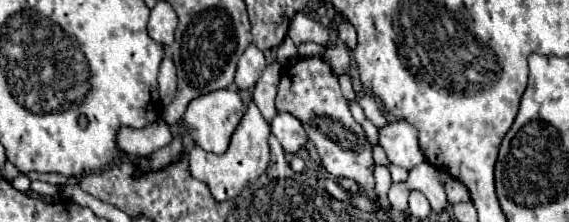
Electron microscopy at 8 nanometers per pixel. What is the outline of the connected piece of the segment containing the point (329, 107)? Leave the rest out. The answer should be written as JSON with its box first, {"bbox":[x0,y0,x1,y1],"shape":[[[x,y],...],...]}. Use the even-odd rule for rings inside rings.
{"bbox":[275,58,375,194],"shape":[[[297,58],[285,68],[275,106],[279,112],[293,114],[305,128],[309,142],[315,144],[323,168],[335,178],[353,178],[367,194],[375,194],[373,154],[363,128],[353,120],[347,100],[341,94],[337,76],[321,58]]]}

